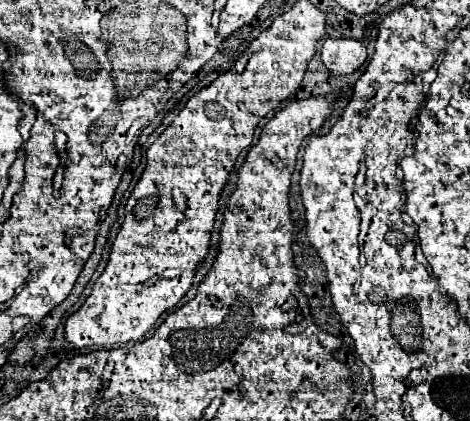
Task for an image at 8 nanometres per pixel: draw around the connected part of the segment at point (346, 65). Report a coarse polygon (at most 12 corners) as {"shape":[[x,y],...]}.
{"shape":[[326,39],[322,61],[332,75],[362,67],[368,51],[358,39]]}

